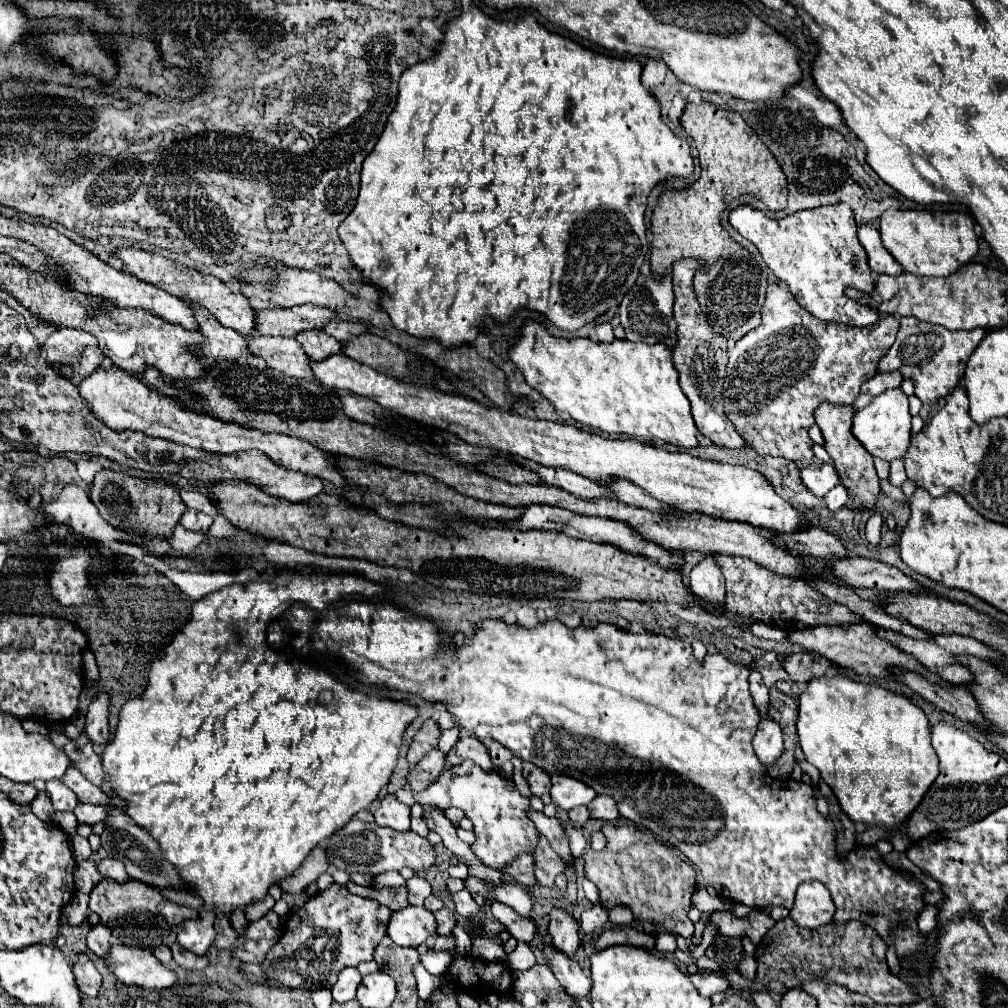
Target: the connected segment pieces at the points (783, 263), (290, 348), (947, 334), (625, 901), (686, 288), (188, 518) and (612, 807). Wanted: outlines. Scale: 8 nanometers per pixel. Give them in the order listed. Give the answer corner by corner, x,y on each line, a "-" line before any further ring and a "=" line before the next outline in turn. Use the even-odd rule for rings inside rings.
749,204
729,212
731,226
757,246
771,272
789,284
797,302
815,318
825,322
843,322
851,326
869,326
879,320
879,314
845,296
845,288
853,286
863,292
873,290
873,272
869,268
865,248
857,240
857,224
847,204
821,206
801,210
795,216
781,220
767,218
761,210
=
257,336
247,340
249,350
263,358
269,368
285,372
287,376
297,376
301,380
315,380
313,370
309,368
311,358
305,356
301,344
293,338
271,338
271,336
=
913,316
899,318
901,328
897,334
895,344
889,348
889,352
879,362
879,372
887,370
899,370
905,378
911,378
915,382
915,396
921,402
933,402
939,398
945,398
961,380
965,372
965,364
969,362
969,356
973,354
973,348
981,342
981,338
987,334
985,328
975,328
971,332
951,332
947,328
925,324
923,320
913,320
-
937,336
943,340
941,348
937,350
=
605,824
601,828
601,832
605,834
607,846
601,852
587,850
583,854
585,878
589,878
599,888
601,906
605,906
607,910
613,910
619,904
627,906
627,908
631,908
635,918
659,924
667,932
673,932
673,934
679,934
679,936
691,940
695,928
693,928
693,922
687,918
687,910
691,908
691,896
695,892
695,870
693,870
693,866
687,864
675,850
665,850
665,848
657,846
653,836
643,834
635,826
629,826
629,824
625,824
625,826
=
689,258
679,260
673,264
673,292
675,292
675,304
673,304
673,316
677,322
677,344
673,348
673,364
679,372
679,386
685,392
685,396
691,402
693,420
703,436
713,440
719,446
729,448
743,448
743,438
737,434
733,424
729,424
725,416
725,400
723,400
723,382
725,382
725,366
729,358
727,340
717,334
705,320
705,314
701,314
701,308
697,304
697,294
693,292
693,276
701,268
701,260
=
187,510
181,520
179,520
187,530
201,530
201,532
207,532
213,524
213,518
209,514
203,514
203,512
195,512
195,510
=
607,794
595,796
587,808
589,808
589,812
591,812
593,818
601,818
601,820
605,820
605,822
611,822
611,820
615,820
615,818
619,816
615,800
609,798

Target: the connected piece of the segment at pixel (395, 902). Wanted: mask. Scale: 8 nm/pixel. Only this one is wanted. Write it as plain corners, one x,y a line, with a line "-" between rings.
355,882
347,884
347,890
357,894
357,896
365,896
365,898
373,898
385,906
389,906
393,912
407,908
409,900
407,900
407,888
383,888
383,890
369,890
365,886
357,886

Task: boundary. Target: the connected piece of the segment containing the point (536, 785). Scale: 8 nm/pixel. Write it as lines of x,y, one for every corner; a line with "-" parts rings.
523,762
523,778
527,780
529,790
531,790
533,796
539,796
539,798
541,798
543,794
549,792
549,784
551,784
549,774
547,774
545,770
537,768
535,764
531,764
531,762

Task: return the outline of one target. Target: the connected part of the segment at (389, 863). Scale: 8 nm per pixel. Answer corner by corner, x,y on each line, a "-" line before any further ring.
361,820
347,822
341,830
337,830
331,838
323,842
329,862
345,872
361,872
361,874
381,874
387,870
401,870
411,868
417,874
425,874
427,868
431,868
437,860
435,848
429,844
427,838
409,832
397,832
393,828
381,828
375,822
367,824

